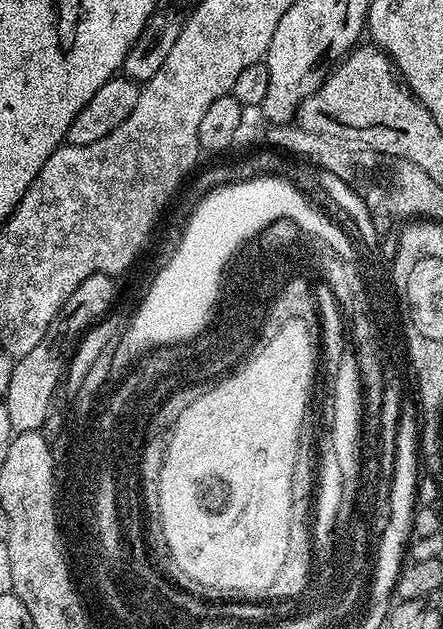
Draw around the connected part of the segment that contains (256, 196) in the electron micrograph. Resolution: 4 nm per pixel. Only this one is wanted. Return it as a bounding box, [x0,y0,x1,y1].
[116,175,357,363]

